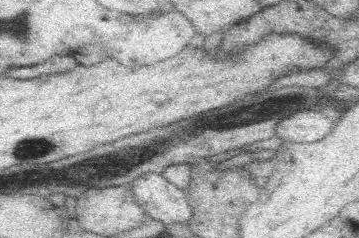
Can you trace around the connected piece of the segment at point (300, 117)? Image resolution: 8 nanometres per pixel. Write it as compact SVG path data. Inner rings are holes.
M300 111L278 123L276 135L280 139L312 143L324 139L334 129L334 121L318 111Z

